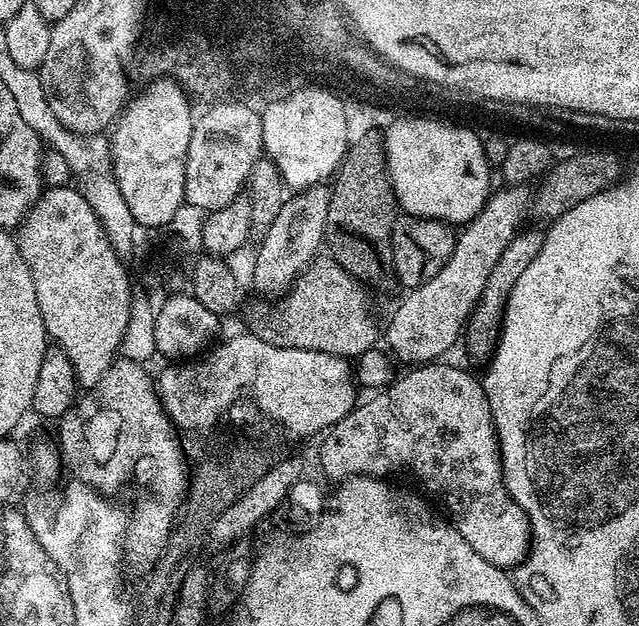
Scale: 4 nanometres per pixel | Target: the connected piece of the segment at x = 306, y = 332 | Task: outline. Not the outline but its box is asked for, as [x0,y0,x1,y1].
[258,254,378,360]

